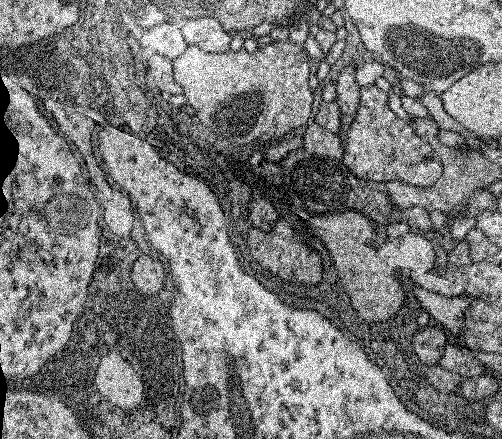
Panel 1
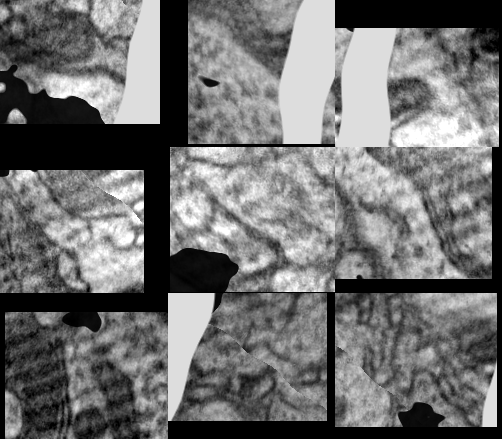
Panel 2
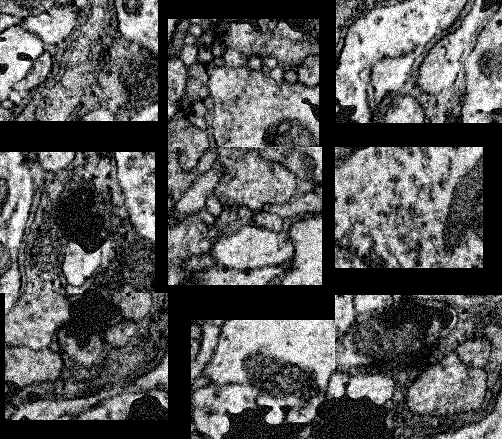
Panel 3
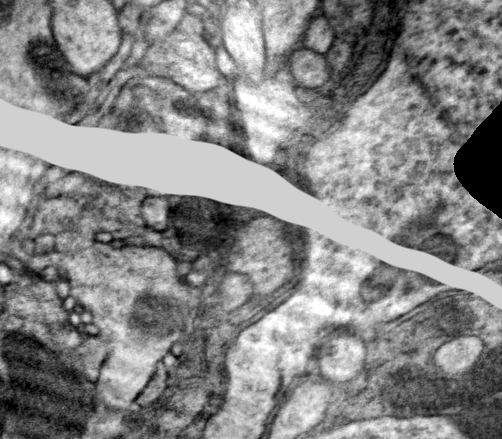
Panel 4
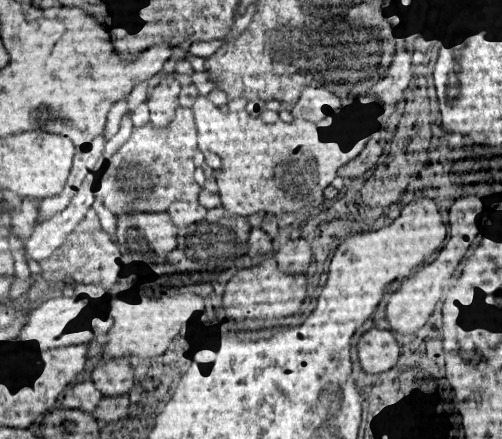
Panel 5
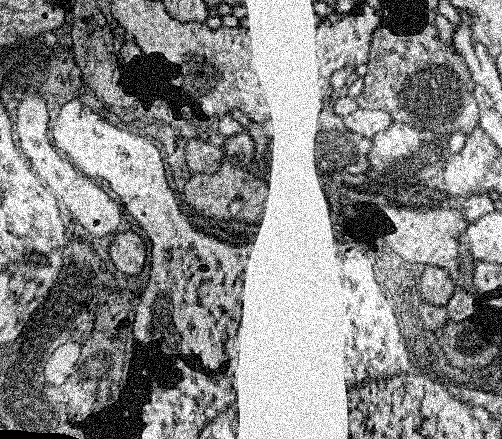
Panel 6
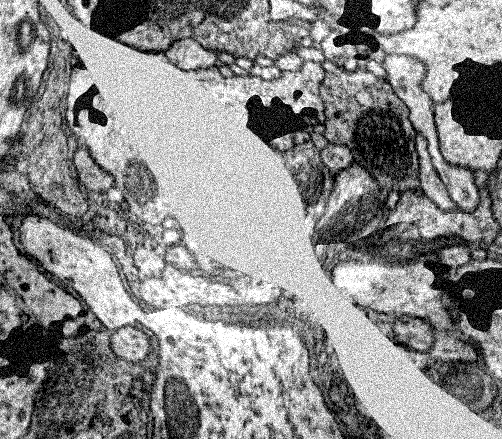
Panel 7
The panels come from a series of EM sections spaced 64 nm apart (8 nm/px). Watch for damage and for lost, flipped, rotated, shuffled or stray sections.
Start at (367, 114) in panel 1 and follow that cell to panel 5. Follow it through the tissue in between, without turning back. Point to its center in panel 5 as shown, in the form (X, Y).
(147, 237)

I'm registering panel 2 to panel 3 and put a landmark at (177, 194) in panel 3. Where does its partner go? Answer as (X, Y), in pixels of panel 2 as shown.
(279, 354)

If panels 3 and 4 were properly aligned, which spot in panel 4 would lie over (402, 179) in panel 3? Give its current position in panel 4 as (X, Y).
(377, 173)

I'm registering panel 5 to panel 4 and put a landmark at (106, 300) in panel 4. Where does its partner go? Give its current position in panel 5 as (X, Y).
(261, 140)

